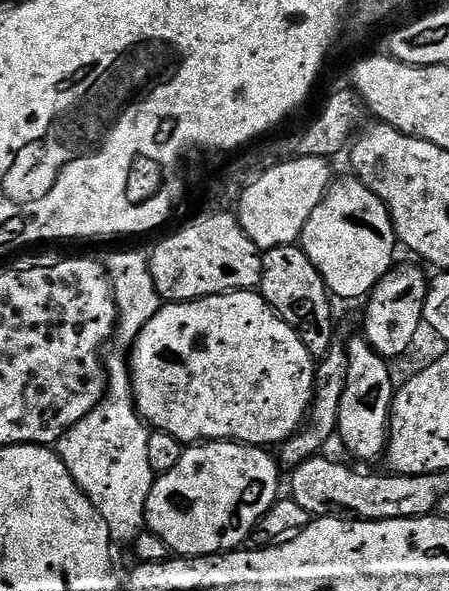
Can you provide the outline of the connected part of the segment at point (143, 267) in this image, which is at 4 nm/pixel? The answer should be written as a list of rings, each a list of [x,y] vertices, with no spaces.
[[[115,251],[105,259],[107,275],[115,294],[119,320],[103,352],[103,367],[107,371],[107,391],[99,402],[77,425],[61,436],[57,444],[59,459],[69,469],[73,481],[89,497],[109,526],[114,544],[132,544],[147,521],[147,502],[151,487],[157,478],[149,465],[149,437],[151,431],[135,407],[131,391],[131,365],[129,352],[137,337],[153,317],[157,317],[165,300],[153,285],[151,260],[139,251]]]

